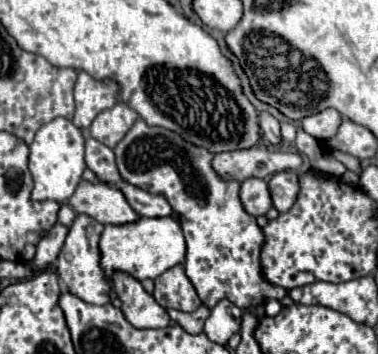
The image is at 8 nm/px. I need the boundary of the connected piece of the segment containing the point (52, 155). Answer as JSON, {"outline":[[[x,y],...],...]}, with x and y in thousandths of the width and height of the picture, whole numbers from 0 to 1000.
{"outline":[[[143,333],[95,373],[90,401],[79,407],[79,486],[90,503],[85,565],[175,571],[196,548],[222,480],[222,373],[201,362],[190,339]]]}

